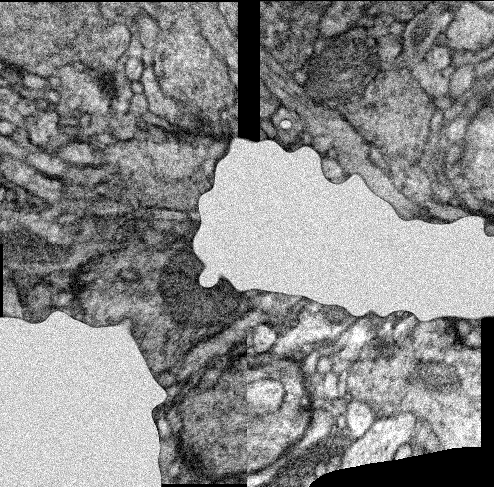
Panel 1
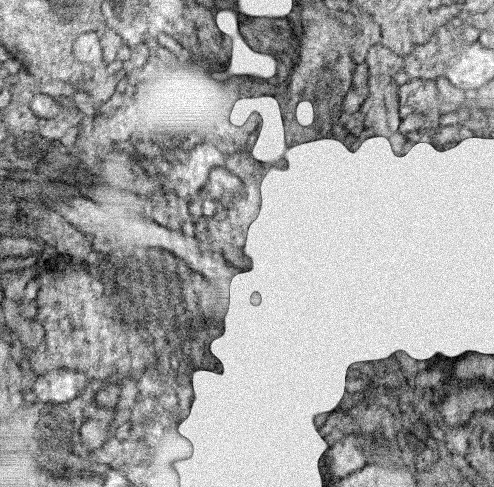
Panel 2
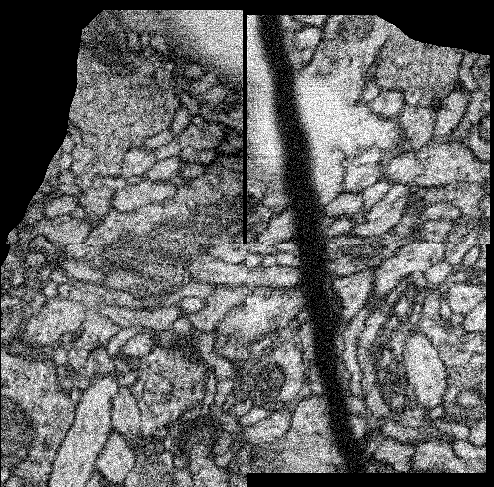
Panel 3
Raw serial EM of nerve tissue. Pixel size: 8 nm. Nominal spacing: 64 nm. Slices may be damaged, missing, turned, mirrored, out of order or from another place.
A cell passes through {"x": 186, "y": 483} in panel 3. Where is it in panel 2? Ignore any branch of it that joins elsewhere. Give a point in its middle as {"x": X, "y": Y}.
{"x": 94, "y": 433}

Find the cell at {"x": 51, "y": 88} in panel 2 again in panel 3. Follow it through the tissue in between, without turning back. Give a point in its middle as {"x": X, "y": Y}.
{"x": 137, "y": 162}

